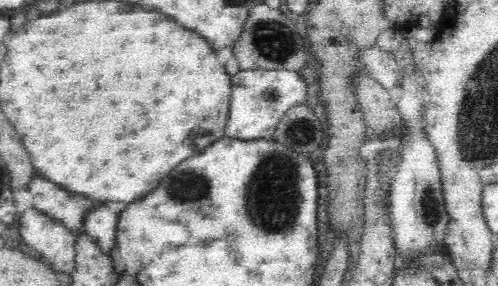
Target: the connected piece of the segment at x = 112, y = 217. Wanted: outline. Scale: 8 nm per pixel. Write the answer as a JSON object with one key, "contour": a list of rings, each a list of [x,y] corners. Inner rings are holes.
{"contour":[[[105,203],[103,208],[97,208],[93,214],[85,218],[85,232],[102,250],[103,254],[111,257],[117,246],[117,226],[120,213],[109,209]]]}

